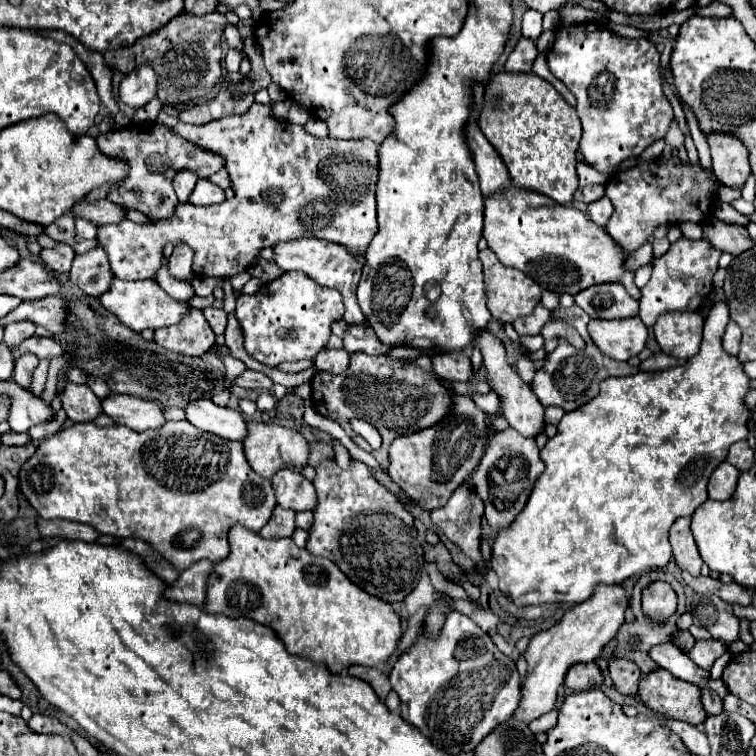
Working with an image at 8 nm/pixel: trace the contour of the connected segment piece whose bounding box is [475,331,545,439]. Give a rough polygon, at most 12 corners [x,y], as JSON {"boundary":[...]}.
{"boundary":[[483,333],[475,345],[507,423],[523,437],[545,431],[543,405],[507,363],[505,347]]}

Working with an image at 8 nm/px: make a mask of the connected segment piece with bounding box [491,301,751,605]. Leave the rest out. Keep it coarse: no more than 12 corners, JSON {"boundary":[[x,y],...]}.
{"boundary":[[715,303],[685,365],[563,415],[491,567],[583,603],[673,557],[749,433]]}

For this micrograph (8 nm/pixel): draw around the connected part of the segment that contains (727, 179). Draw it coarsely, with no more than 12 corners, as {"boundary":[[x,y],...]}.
{"boundary":[[707,137],[723,187],[743,189],[749,155],[733,137]]}

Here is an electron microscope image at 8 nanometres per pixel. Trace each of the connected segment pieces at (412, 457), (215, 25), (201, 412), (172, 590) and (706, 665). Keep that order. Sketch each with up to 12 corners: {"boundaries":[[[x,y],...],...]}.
{"boundaries":[[[453,393],[441,425],[397,437],[391,479],[443,507],[483,457],[487,415]],[[181,13],[131,47],[105,51],[123,73],[151,65],[165,105],[221,81],[227,17]],[[209,397],[189,403],[187,419],[209,433],[243,441],[245,417]],[[203,559],[167,587],[165,597],[203,605],[215,563]],[[717,639],[695,641],[687,653],[703,669],[727,653]]]}

